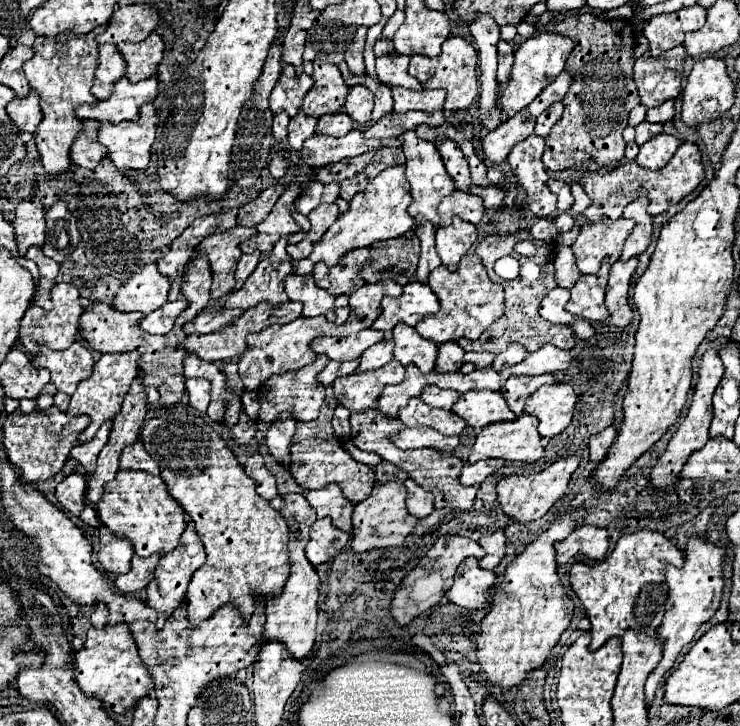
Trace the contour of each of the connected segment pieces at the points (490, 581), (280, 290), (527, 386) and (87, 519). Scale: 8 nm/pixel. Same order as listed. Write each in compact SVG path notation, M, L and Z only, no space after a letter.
M466 558L454 576L452 588L446 592L448 600L456 606L478 610L488 602L490 588L496 584L496 574L482 570L476 558Z
M294 204L291 206L291 214L294 216L294 220L296 220L302 232L280 238L280 240L274 244L272 254L258 262L256 270L254 270L252 276L244 282L244 286L242 286L240 290L232 292L232 294L226 298L226 302L224 302L226 308L242 308L242 310L246 310L246 308L250 308L250 306L256 306L256 304L262 302L262 300L264 300L264 302L270 302L270 304L282 304L282 302L288 300L288 296L286 296L286 292L284 292L284 278L288 276L288 272L292 272L292 266L290 266L290 256L288 256L288 252L286 252L286 246L288 246L290 242L300 242L300 240L304 238L304 232L308 232L310 229L310 222L307 216L298 214Z
M542 374L542 376L514 376L508 380L508 384L502 388L502 396L506 398L510 410L520 416L524 412L524 402L530 394L534 394L542 384L558 384L558 380L552 374Z
M90 506L84 508L84 512L80 514L80 520L82 520L86 526L90 526L90 528L100 528L100 526L102 526L102 524L100 524L100 518L96 516L96 510L90 508Z

